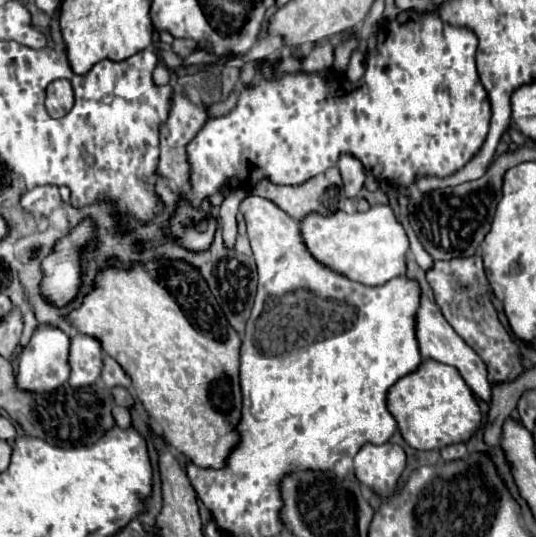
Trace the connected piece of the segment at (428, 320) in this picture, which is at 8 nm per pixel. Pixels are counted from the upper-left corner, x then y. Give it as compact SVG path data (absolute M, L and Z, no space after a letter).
M422 293L422 301L416 313L416 341L418 341L418 349L422 359L430 357L436 359L440 363L452 365L460 371L462 379L466 381L466 385L480 397L480 399L490 399L490 383L486 379L486 365L484 361L474 353L474 349L470 349L460 337L458 333L454 333L454 329L450 327L450 323L444 319L444 315L440 313L440 309Z

